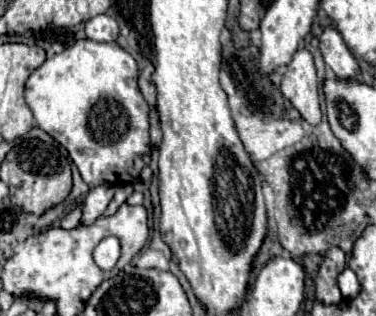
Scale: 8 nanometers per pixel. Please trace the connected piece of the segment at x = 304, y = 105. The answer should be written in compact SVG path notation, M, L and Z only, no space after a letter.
M301 47L293 61L287 65L287 71L281 81L281 93L291 105L301 113L301 117L317 125L321 121L321 107L319 107L319 85L313 55Z

